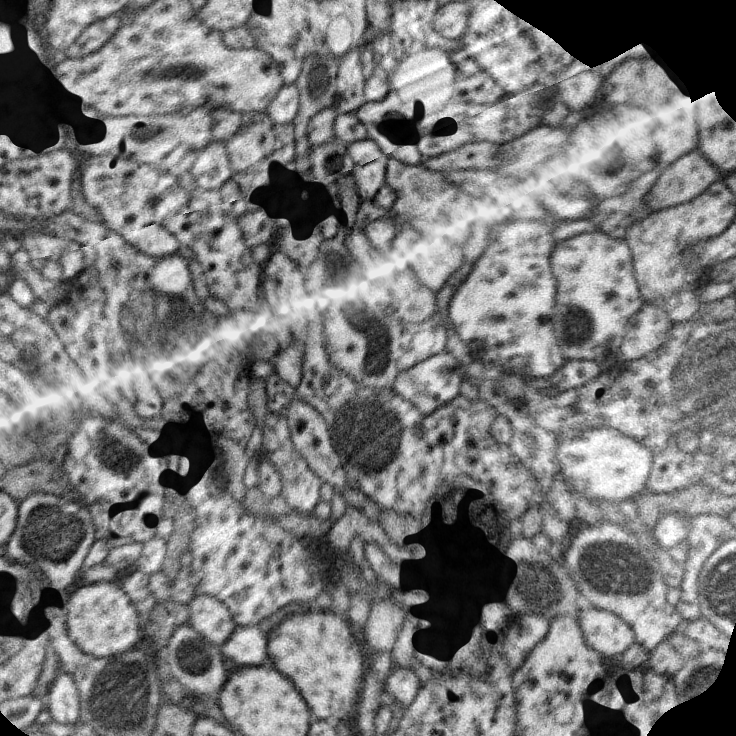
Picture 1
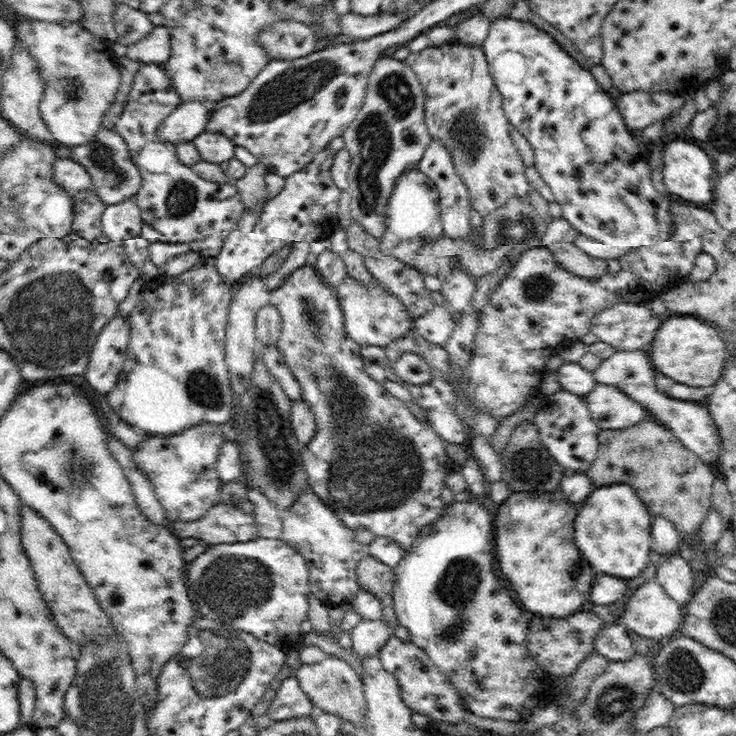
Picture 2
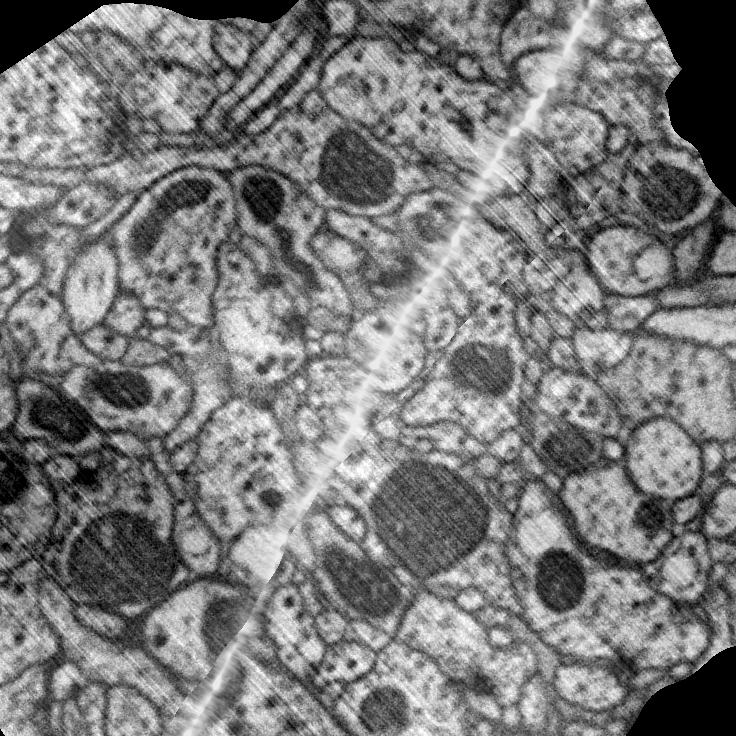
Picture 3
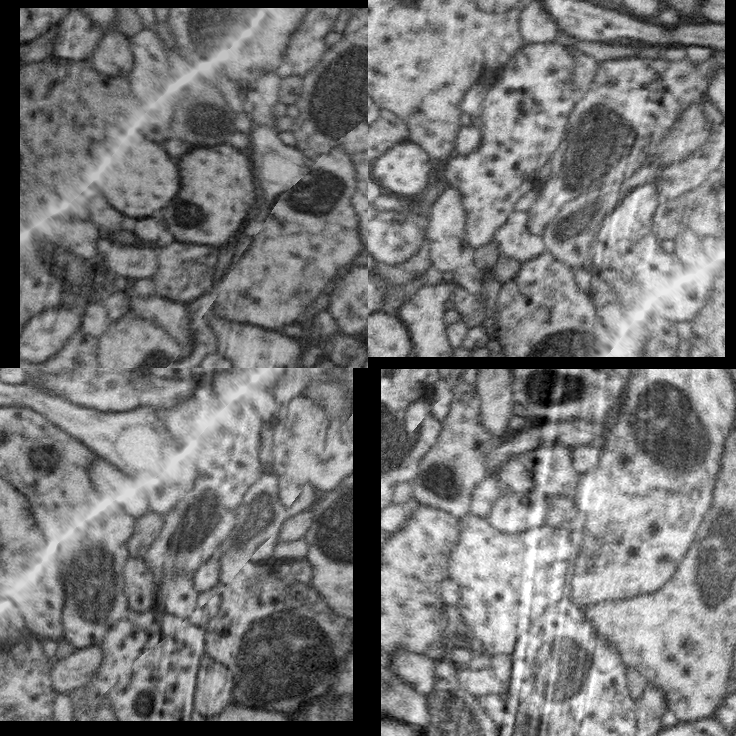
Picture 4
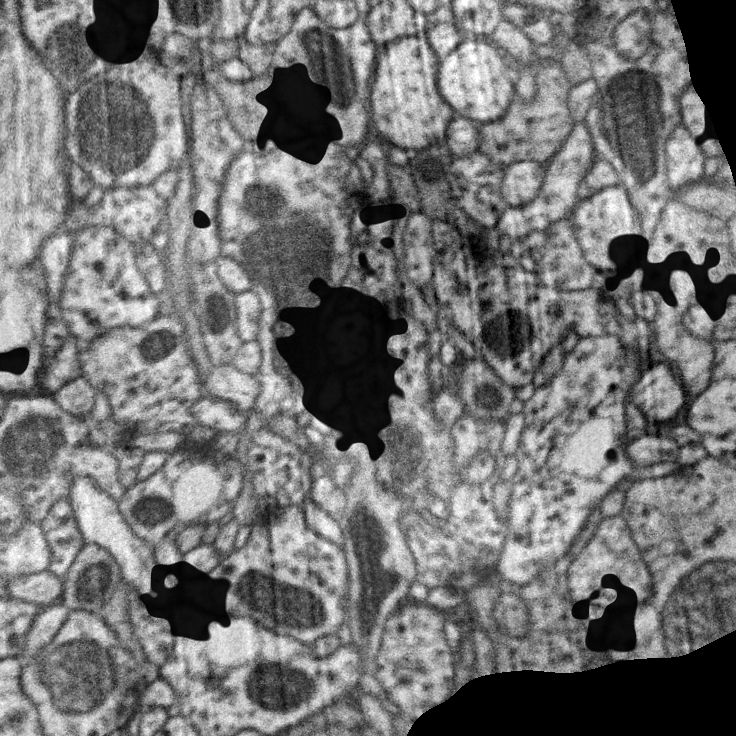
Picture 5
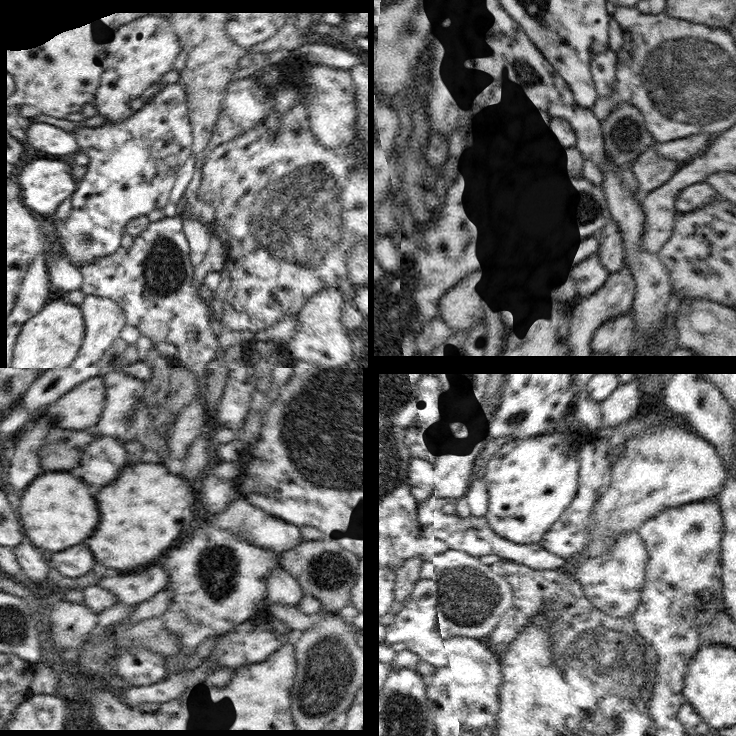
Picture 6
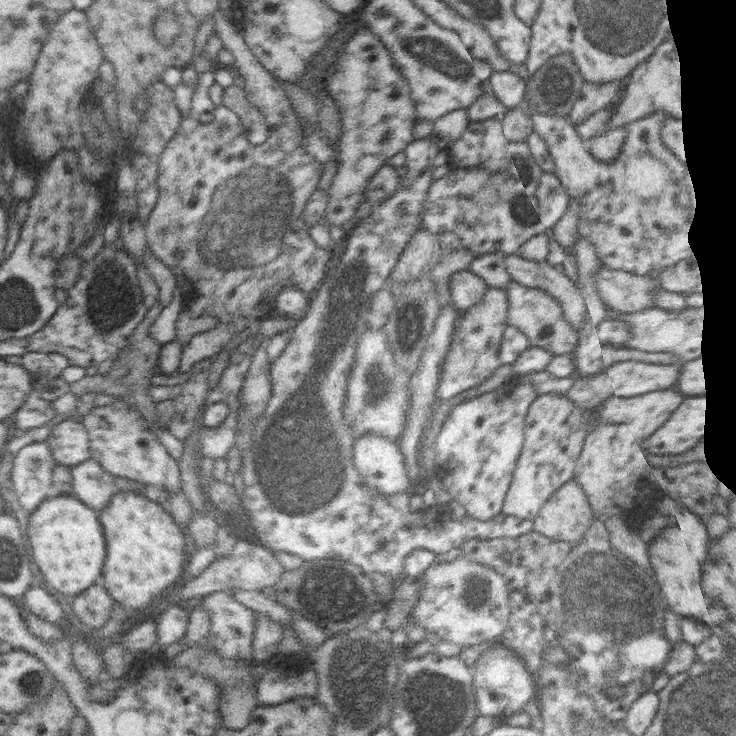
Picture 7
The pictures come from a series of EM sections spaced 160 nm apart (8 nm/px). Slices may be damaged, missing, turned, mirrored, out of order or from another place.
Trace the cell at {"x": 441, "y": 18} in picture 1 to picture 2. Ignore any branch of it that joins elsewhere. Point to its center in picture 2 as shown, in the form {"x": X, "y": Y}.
{"x": 68, "y": 175}

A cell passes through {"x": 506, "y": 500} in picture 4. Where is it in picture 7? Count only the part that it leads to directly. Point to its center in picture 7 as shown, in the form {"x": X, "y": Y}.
{"x": 303, "y": 496}

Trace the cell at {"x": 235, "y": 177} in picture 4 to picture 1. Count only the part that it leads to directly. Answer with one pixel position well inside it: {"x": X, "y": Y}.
{"x": 320, "y": 655}

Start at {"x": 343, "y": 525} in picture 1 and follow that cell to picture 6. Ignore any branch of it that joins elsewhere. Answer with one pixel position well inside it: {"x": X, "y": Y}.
{"x": 267, "y": 531}

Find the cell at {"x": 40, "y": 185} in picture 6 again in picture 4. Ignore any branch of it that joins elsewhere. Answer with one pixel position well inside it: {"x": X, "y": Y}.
{"x": 404, "y": 170}

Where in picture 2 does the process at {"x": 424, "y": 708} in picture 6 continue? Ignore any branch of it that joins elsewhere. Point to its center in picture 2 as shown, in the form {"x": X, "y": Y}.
{"x": 290, "y": 701}

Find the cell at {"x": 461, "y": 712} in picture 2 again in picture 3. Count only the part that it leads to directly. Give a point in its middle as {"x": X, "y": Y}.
{"x": 594, "y": 689}

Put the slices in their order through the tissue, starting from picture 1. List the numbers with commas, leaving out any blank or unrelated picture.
1, 7, 6, 5, 2, 3, 4

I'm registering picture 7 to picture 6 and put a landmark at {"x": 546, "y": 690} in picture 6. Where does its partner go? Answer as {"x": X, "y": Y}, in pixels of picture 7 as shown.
{"x": 569, "y": 654}

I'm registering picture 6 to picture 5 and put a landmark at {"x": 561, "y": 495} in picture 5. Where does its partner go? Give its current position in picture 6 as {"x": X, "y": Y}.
{"x": 155, "y": 124}

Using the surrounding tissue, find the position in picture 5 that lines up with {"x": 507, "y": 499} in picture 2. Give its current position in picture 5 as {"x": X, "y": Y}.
{"x": 397, "y": 147}

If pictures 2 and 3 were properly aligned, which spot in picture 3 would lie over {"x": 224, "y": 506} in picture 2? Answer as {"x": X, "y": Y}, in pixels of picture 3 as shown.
{"x": 336, "y": 644}

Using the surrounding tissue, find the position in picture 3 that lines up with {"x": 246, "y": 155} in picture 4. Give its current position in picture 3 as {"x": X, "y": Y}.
{"x": 558, "y": 500}

